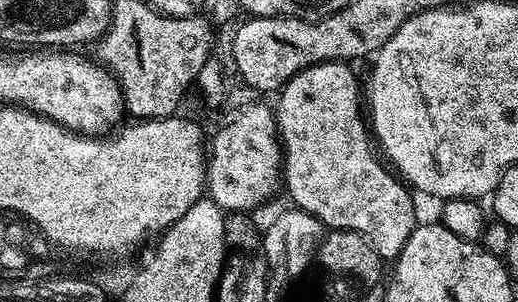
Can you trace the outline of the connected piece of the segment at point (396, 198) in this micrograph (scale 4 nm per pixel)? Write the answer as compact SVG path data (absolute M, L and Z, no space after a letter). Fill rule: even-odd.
M337 60L314 64L297 72L277 93L274 118L278 121L278 139L282 145L284 188L290 191L295 209L312 214L327 229L343 228L367 236L383 261L393 262L415 230L414 200L406 193L407 185L393 171L386 172L387 165L382 165L370 149L372 136L358 109L358 80L350 68L353 67L349 63Z

